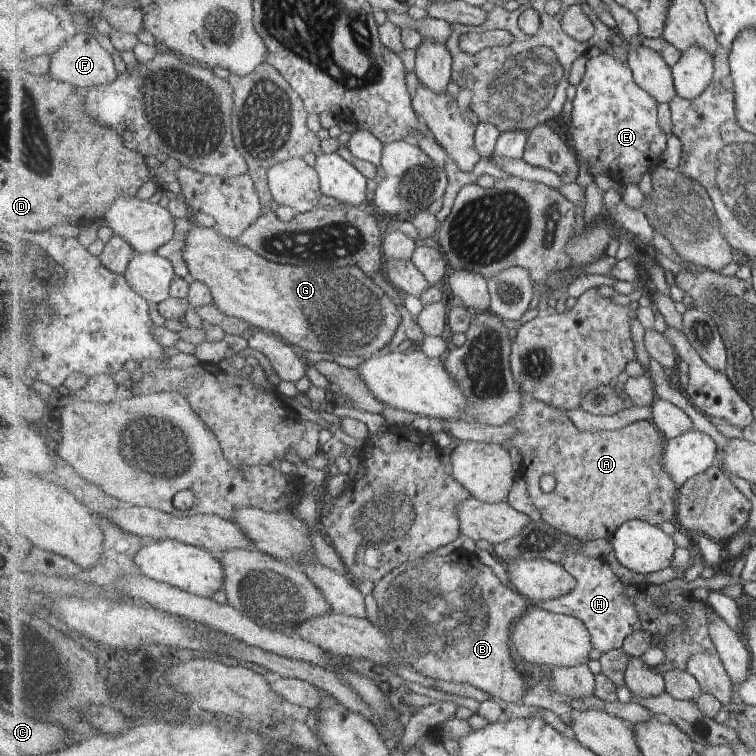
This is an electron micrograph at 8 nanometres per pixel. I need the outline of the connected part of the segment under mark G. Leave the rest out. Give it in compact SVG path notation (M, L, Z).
M196 223L182 239L185 240L183 258L186 259L190 279L210 286L214 304L223 314L243 318L253 330L277 334L287 344L299 346L302 350L328 351L333 355L369 359L393 340L397 328L402 325L402 308L387 294L387 290L383 290L383 286L379 286L379 282L375 282L359 266L320 268L276 263L233 239L223 237L214 227Z

